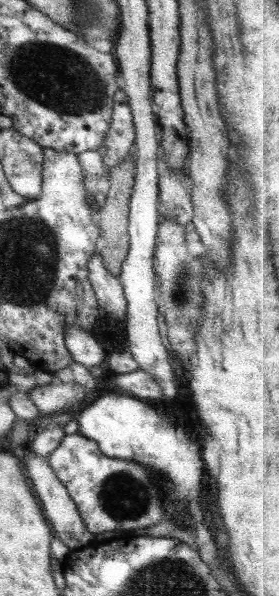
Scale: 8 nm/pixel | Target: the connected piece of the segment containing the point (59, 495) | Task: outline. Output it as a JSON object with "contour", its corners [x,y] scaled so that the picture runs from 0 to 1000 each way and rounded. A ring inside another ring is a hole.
{"contour":[[[125,760],[100,765],[104,770],[97,770],[90,790],[97,790],[104,807],[115,807],[118,824],[140,836],[154,864],[161,864],[161,871],[186,889],[190,901],[215,904],[251,923],[280,923],[326,909],[341,909],[341,898],[305,888],[269,846],[244,832],[237,817],[204,804],[168,773],[154,773]]]}

